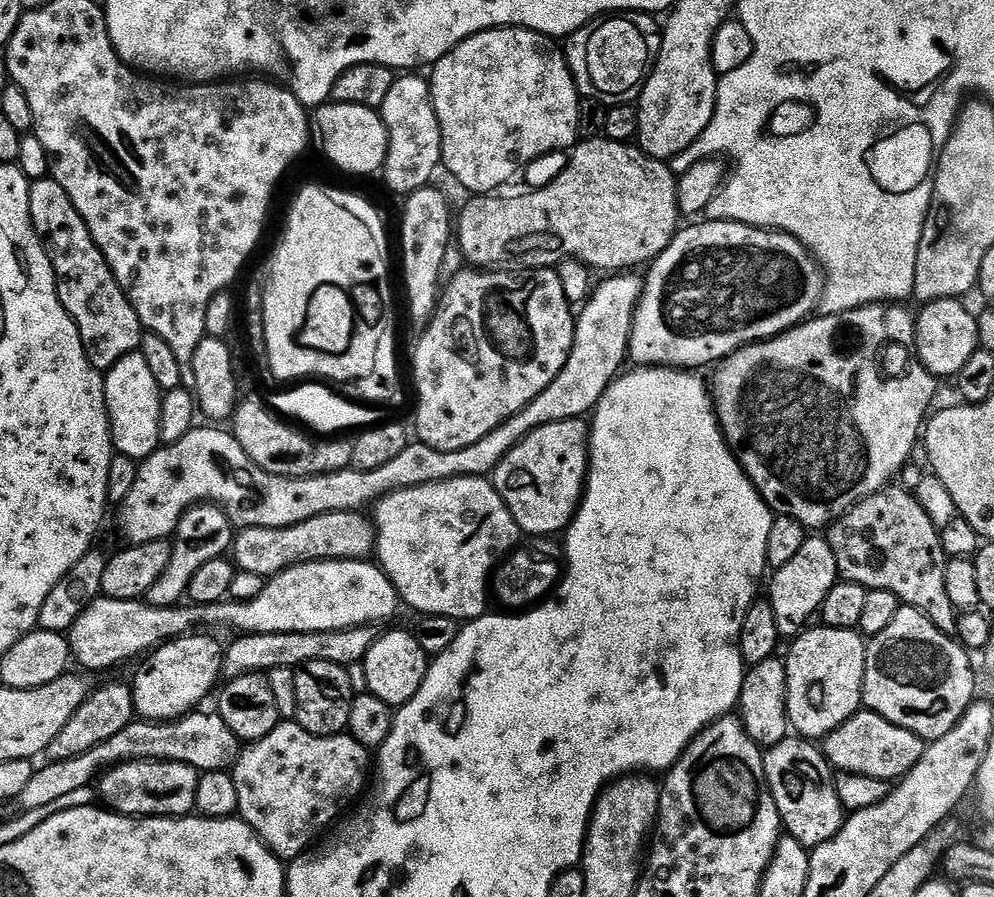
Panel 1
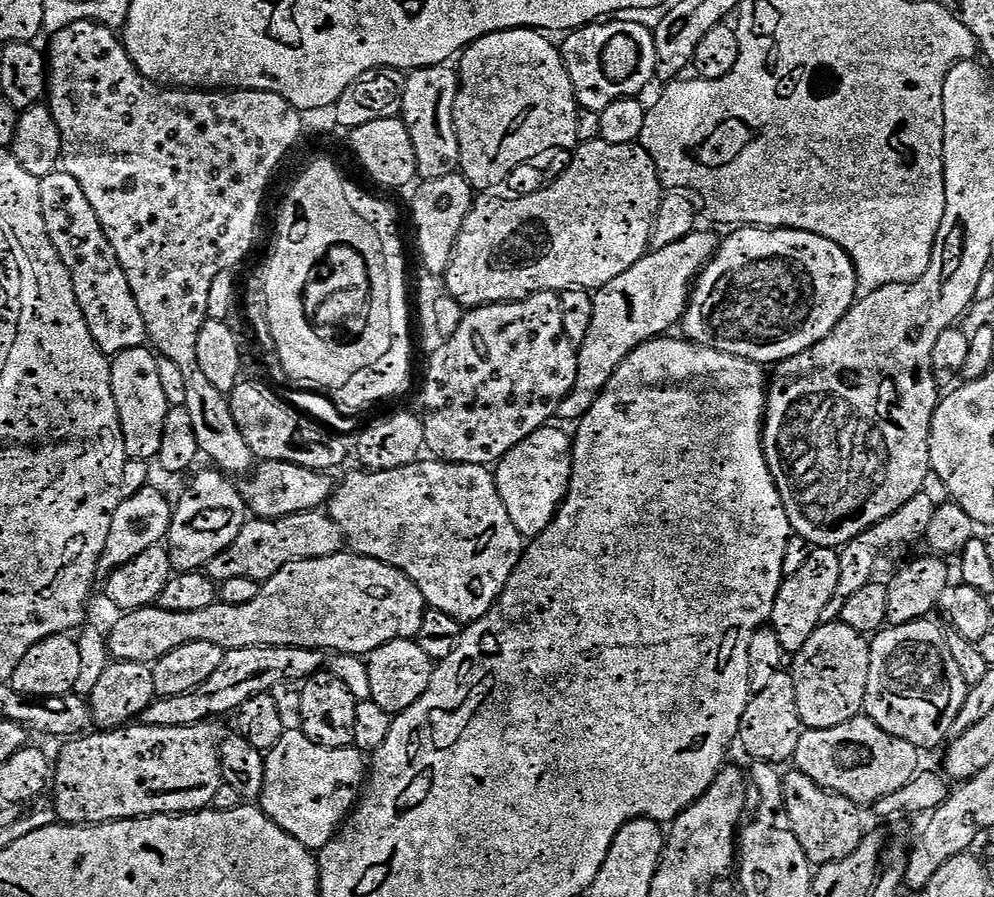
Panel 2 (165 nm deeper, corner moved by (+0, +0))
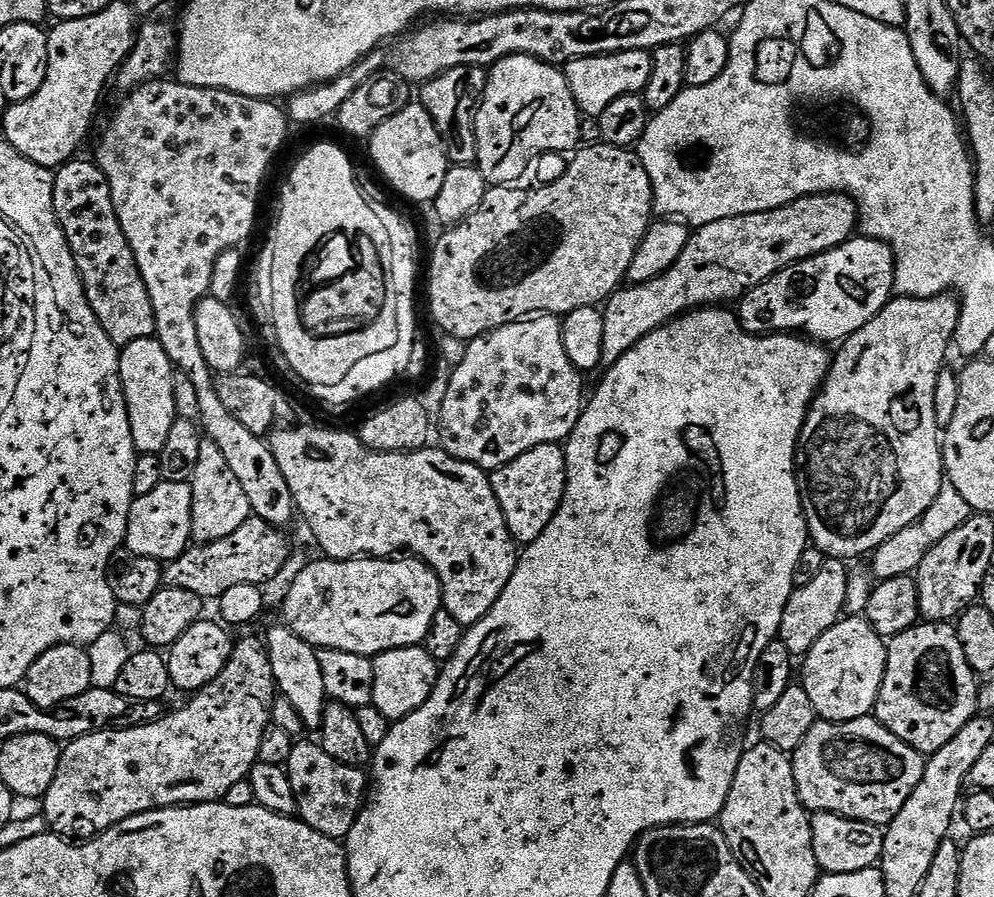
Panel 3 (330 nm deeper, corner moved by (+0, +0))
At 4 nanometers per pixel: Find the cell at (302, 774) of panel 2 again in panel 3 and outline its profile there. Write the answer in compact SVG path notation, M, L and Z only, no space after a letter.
M304 738L293 743L286 771L290 780L290 790L294 792L296 799L296 816L303 820L306 826L318 830L318 834L329 836L332 840L343 841L348 837L356 821L356 816L366 803L366 793L370 787L370 780L365 769L346 766L342 762L330 758L330 754L326 754L326 750L321 748L319 743L312 741L311 744L308 738Z

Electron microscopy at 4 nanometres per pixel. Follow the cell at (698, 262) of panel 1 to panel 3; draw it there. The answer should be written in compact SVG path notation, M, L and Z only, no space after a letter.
M857 235L834 250L786 266L786 270L766 278L766 282L745 292L738 300L740 325L746 332L753 334L803 333L813 342L825 346L835 345L837 342L847 340L858 330L862 330L862 326L866 326L866 322L873 320L888 305L888 301L893 299L895 269L896 259L888 244Z

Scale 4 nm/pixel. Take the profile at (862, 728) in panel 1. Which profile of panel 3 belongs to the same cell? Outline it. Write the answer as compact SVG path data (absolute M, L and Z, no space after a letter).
M871 715L845 724L817 722L810 734L806 734L802 746L796 748L791 761L796 793L809 813L833 812L851 820L870 822L877 826L888 825L896 812L906 806L906 798L910 798L910 794L914 794L914 786L922 782L926 763L921 753L915 752L909 744L899 740L887 726Z

